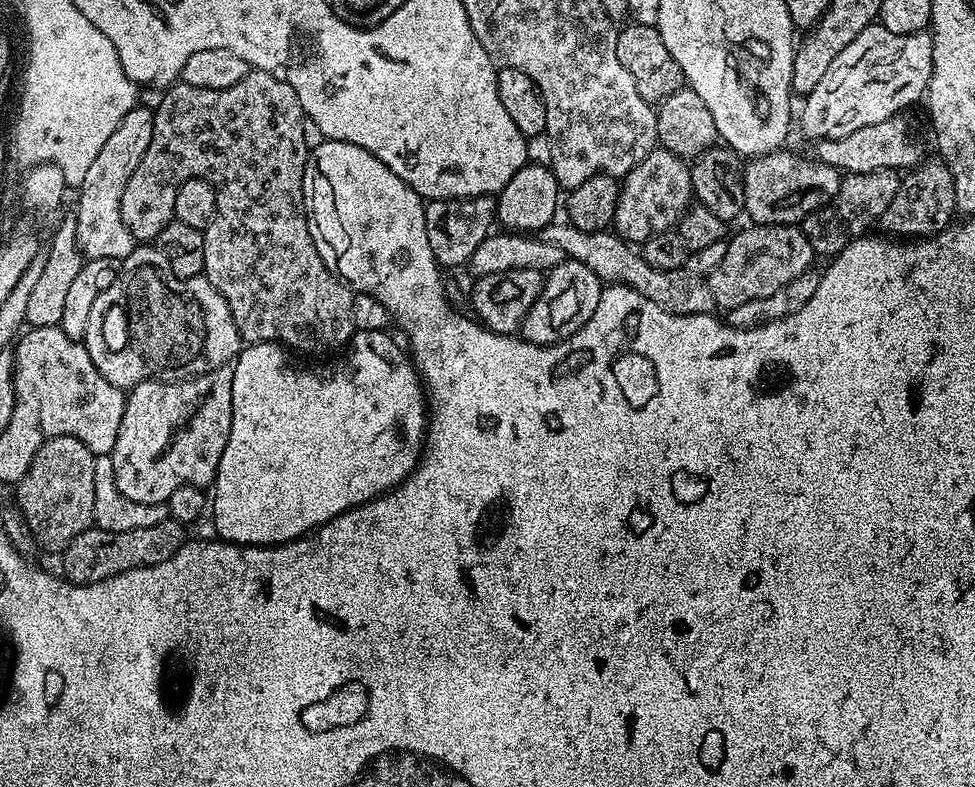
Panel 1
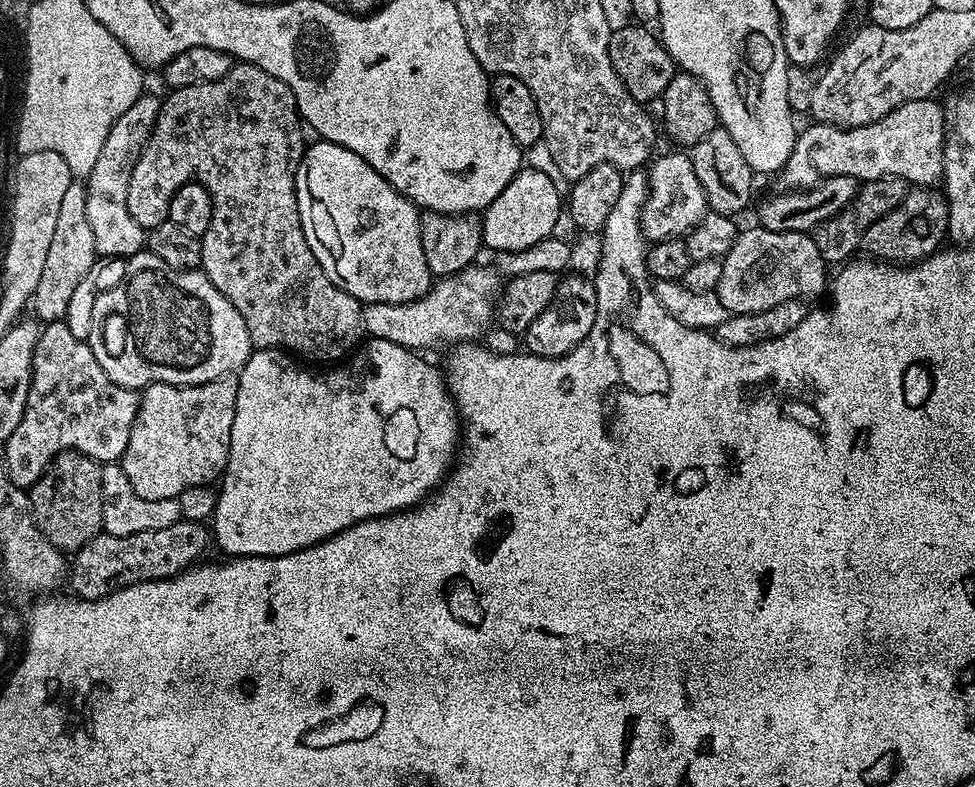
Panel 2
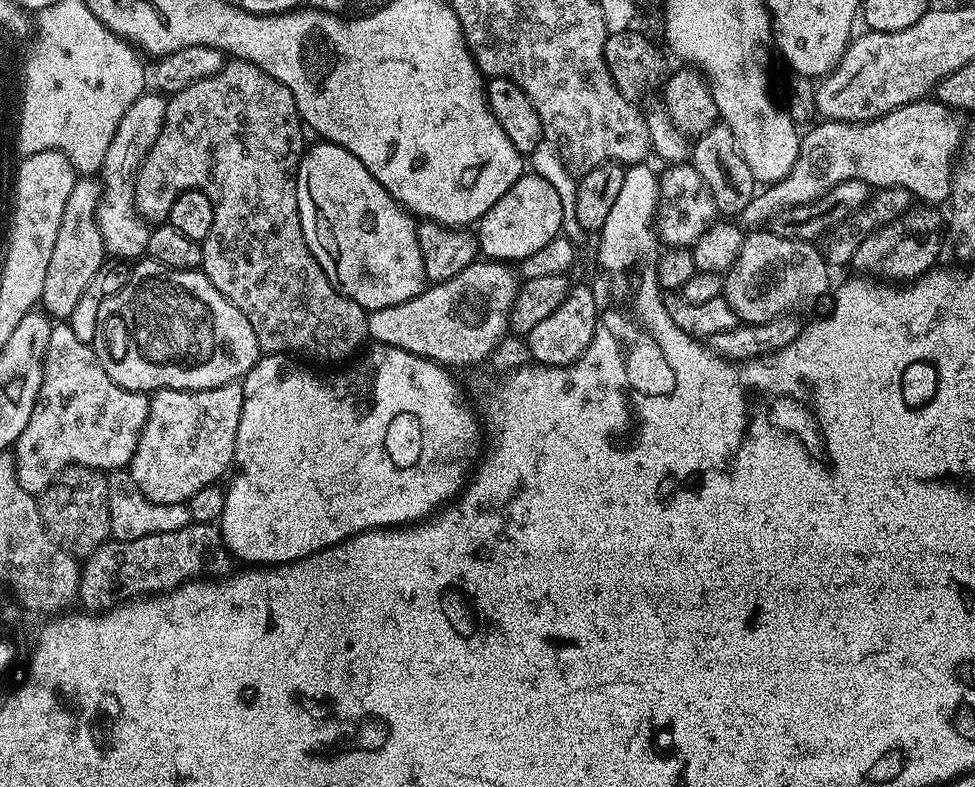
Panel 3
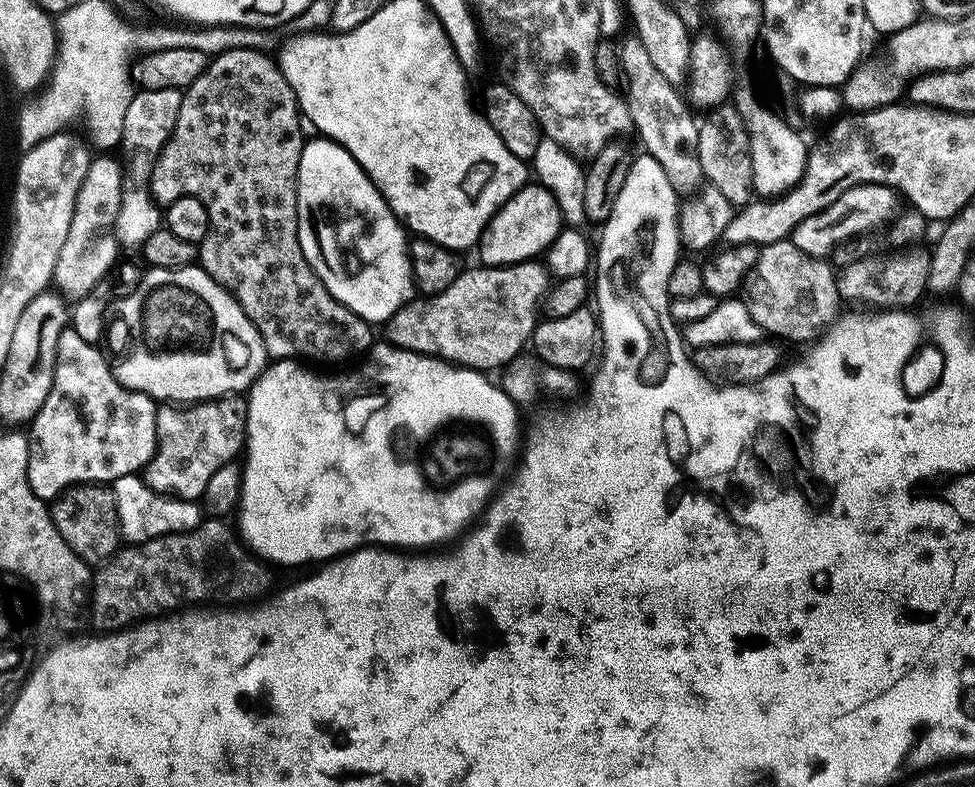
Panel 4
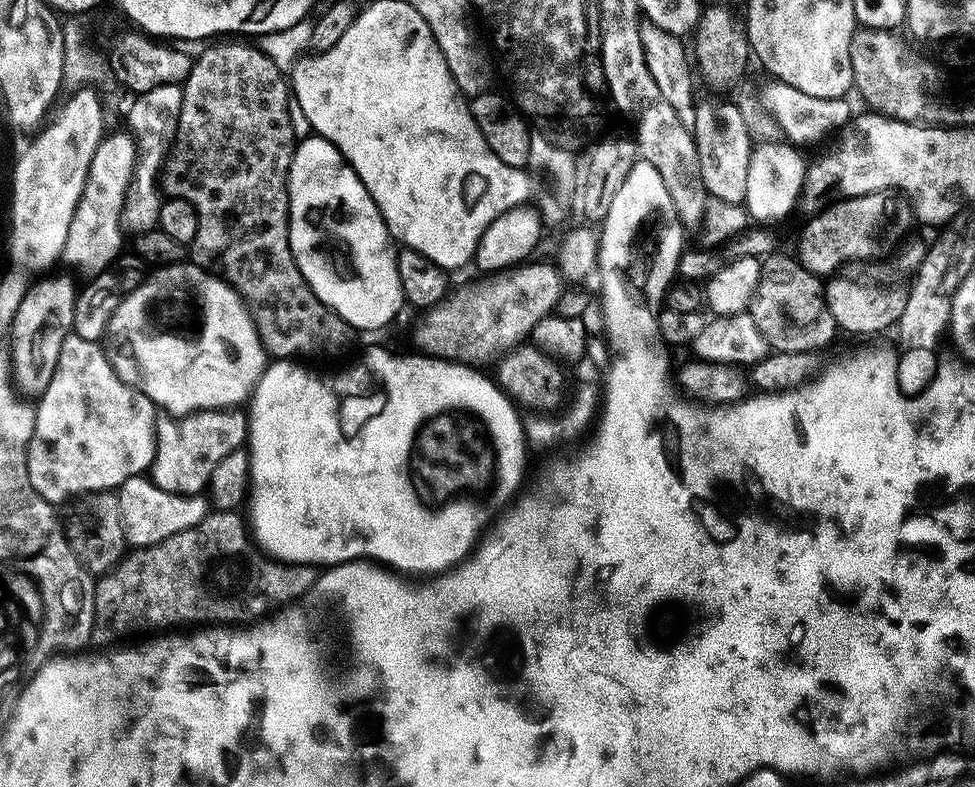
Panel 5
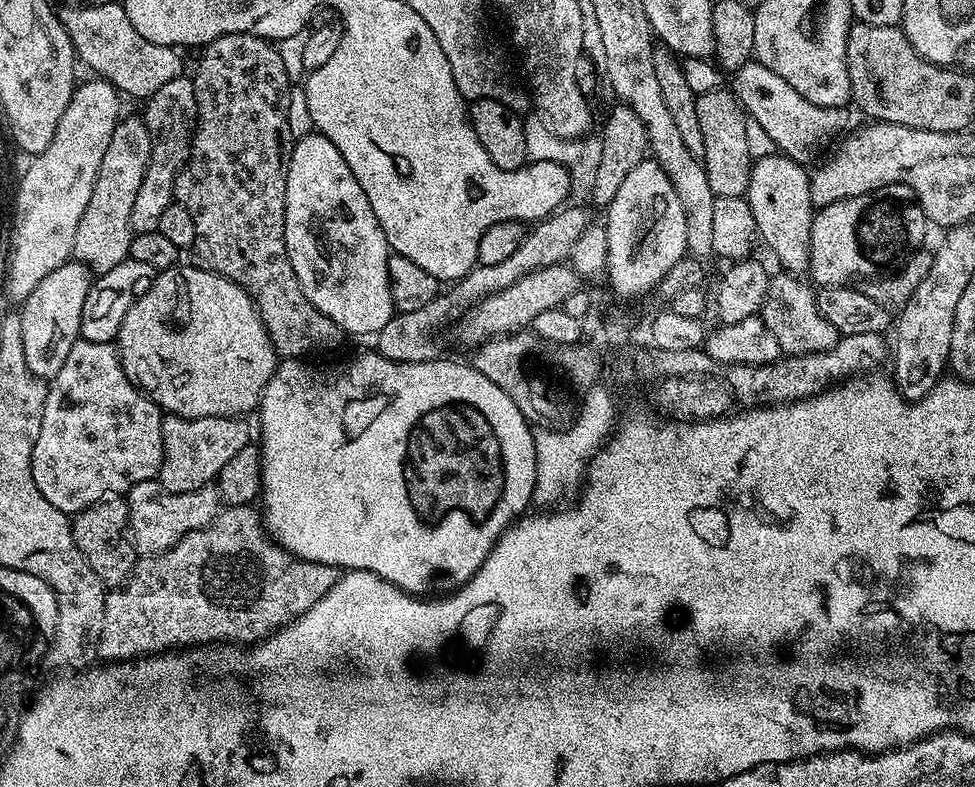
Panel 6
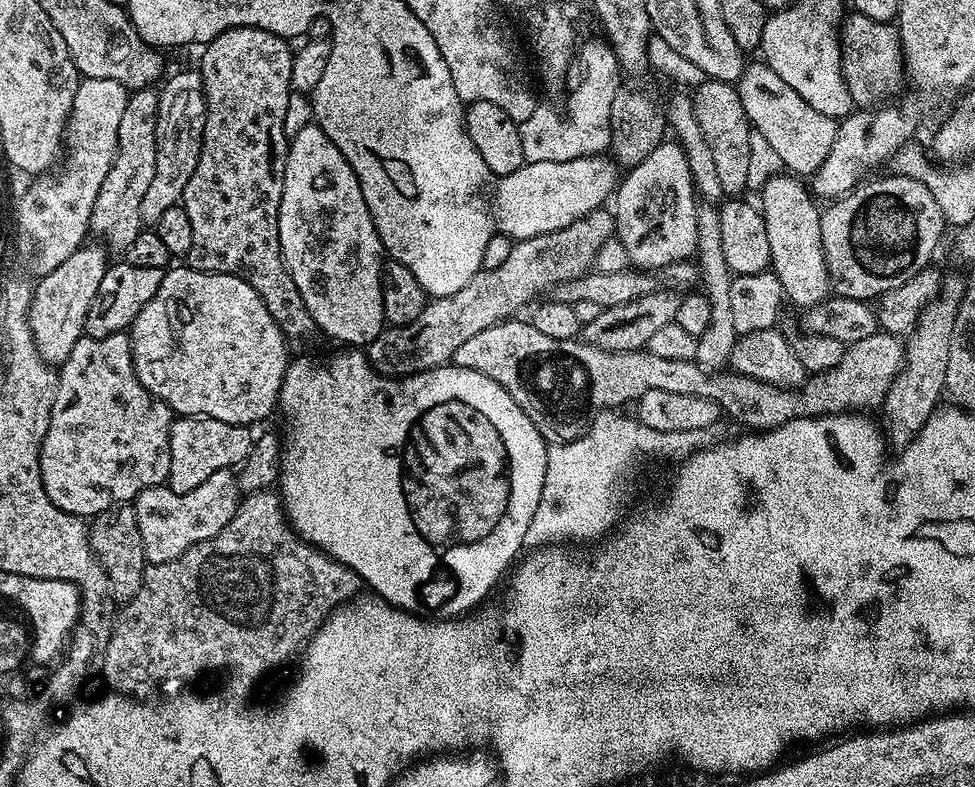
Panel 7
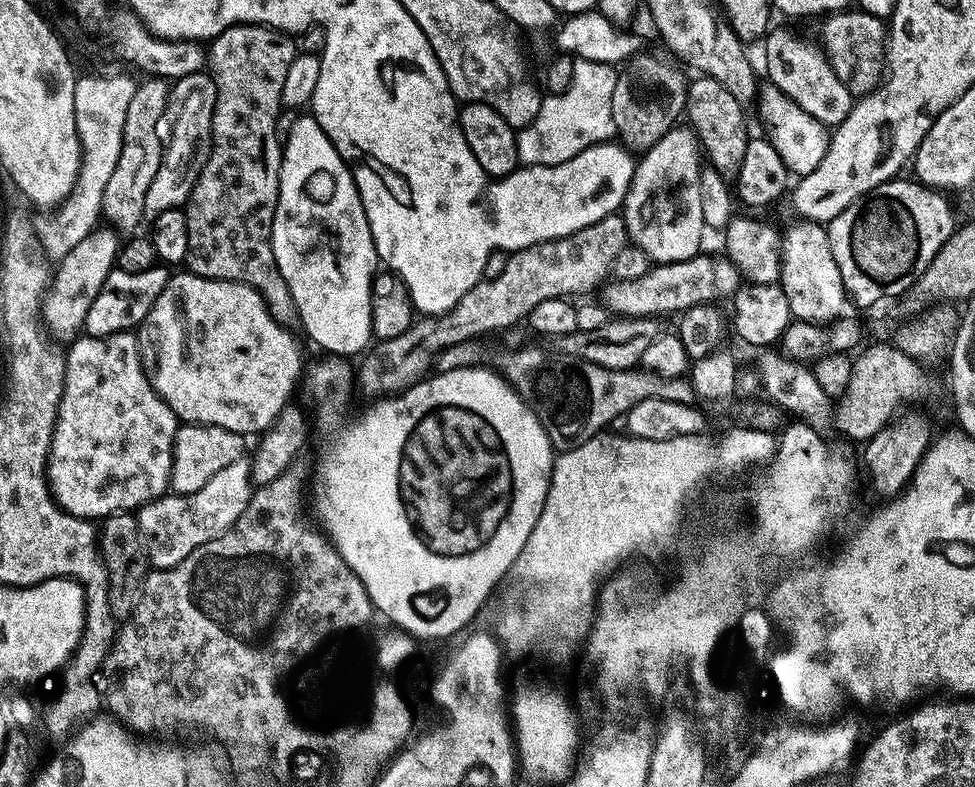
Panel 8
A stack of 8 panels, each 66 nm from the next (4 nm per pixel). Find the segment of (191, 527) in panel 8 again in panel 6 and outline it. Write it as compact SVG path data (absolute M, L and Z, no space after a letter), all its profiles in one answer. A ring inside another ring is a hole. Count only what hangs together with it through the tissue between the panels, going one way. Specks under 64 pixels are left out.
M156 480L135 484L126 494L126 503L128 530L140 554L155 554L173 548L188 532L212 523L222 508L220 494L215 487L205 486L196 492L166 492L158 490Z

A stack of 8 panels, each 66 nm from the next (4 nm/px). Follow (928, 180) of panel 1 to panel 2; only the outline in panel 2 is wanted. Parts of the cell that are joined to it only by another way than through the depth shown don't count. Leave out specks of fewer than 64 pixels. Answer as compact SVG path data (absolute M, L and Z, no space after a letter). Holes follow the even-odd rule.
M916 186L904 195L904 200L890 210L866 234L862 234L860 248L868 251L869 257L880 262L891 262L896 266L915 264L941 251L948 235L948 201L935 187Z

